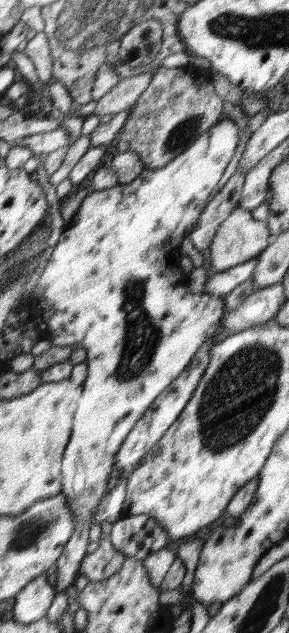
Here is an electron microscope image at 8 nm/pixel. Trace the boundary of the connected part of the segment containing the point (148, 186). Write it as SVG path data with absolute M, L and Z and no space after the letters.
M230 118L215 124L206 132L198 136L197 140L176 159L168 163L165 167L156 168L154 170L144 169L138 178L132 182L123 185L116 185L105 190L94 191L88 193L82 200L78 211L75 213L71 221L67 224L65 231L61 234L58 243L54 246L54 251L48 259L46 268L40 274L32 295L30 296L26 306L29 311L29 322L35 324L37 340L50 340L54 346L67 346L79 343L79 347L86 349L88 357L87 377L84 382L84 391L78 404L76 415L74 416L73 436L69 440L66 447L66 462L62 464L62 474L64 474L62 493L67 496L73 515L78 520L78 528L72 538L69 539L61 558L57 561L58 576L56 576L56 585L53 586L56 593L66 590L68 586L75 583L77 574L80 573L82 560L85 558L86 547L88 546L88 532L90 532L91 516L97 504L101 502L108 486L109 474L115 464L117 452L121 450L129 433L133 431L134 425L144 416L144 411L154 402L154 399L162 394L162 391L191 363L194 354L198 352L198 348L206 342L210 337L215 336L218 325L221 324L222 316L225 315L225 302L220 298L208 296L208 294L192 294L188 288L188 275L185 275L180 267L181 254L179 250L182 238L186 236L188 228L192 228L192 224L200 219L202 210L205 210L206 202L210 198L210 194L214 192L218 180L222 178L230 158L234 156L234 150L238 146L238 126Z

